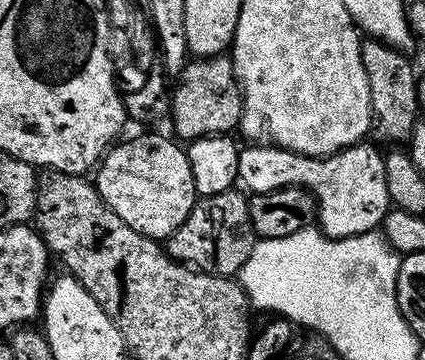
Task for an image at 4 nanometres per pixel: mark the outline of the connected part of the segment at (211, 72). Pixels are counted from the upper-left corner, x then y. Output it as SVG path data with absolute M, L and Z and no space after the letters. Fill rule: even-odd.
M229 56L187 60L186 66L177 74L176 81L178 86L175 89L173 86L168 116L169 123L174 124L175 138L189 143L197 137L230 135L241 126L242 86L238 84L234 63Z

